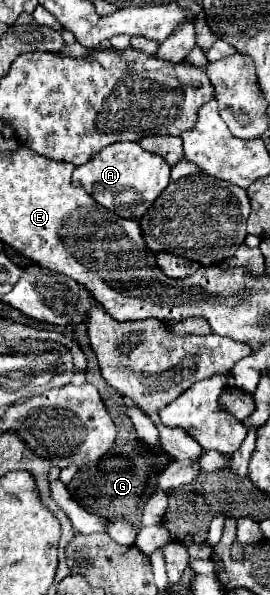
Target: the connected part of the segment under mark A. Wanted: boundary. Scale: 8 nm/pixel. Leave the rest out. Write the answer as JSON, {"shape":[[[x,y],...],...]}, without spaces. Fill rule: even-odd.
{"shape":[[[116,142],[100,150],[100,154],[96,154],[84,166],[78,166],[74,170],[72,184],[84,188],[106,210],[128,220],[138,220],[154,204],[158,194],[170,184],[170,170],[172,166],[168,166],[164,158],[146,152],[138,142]],[[126,194],[136,194],[136,196],[132,198]]]}

